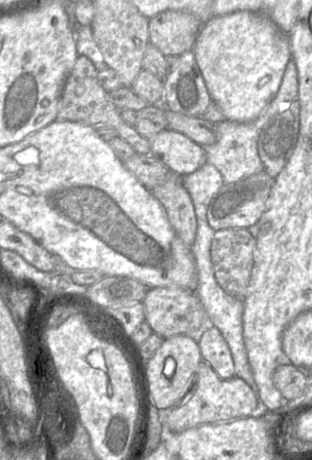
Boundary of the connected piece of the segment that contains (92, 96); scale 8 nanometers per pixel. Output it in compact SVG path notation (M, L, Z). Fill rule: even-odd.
M78 55L73 69L64 84L57 113L59 121L75 121L91 126L107 124L113 127L118 136L128 142L139 154L151 154L150 140L141 136L134 126L128 124L121 117L120 110L110 100L108 92L98 80L98 70L85 55Z

